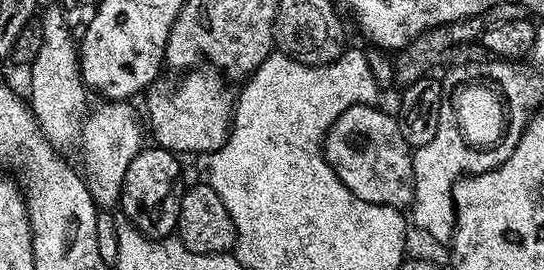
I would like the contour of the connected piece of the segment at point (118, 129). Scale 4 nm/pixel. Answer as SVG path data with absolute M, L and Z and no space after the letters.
M112 100L101 103L88 114L83 125L80 138L80 148L83 147L84 179L90 195L96 206L115 207L120 199L120 191L123 188L125 170L143 148L141 141L141 123L133 109L134 104L126 100Z

